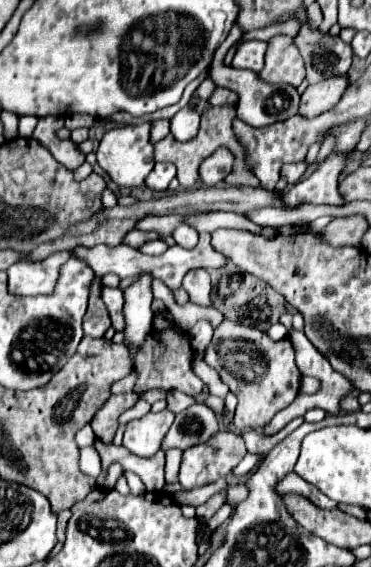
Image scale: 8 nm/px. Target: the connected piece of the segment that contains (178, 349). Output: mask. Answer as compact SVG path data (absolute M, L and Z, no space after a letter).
M168 329L156 337L148 337L146 347L142 347L142 351L136 355L136 361L134 361L134 367L140 371L134 391L162 389L162 391L182 391L186 395L198 395L204 383L192 371L192 357L194 353L188 337L186 335L182 337L174 329Z

